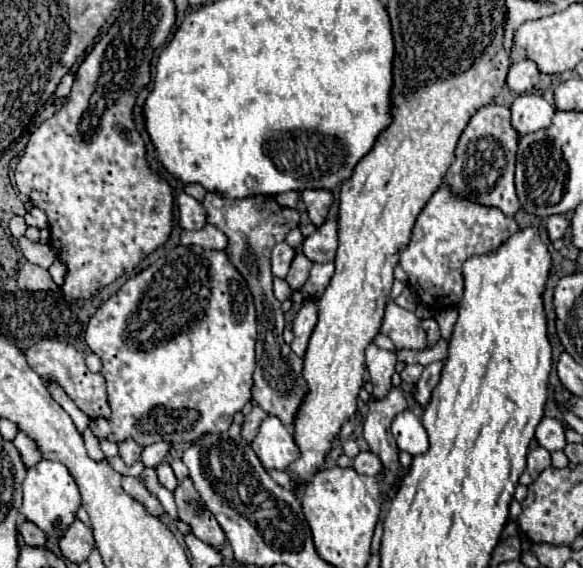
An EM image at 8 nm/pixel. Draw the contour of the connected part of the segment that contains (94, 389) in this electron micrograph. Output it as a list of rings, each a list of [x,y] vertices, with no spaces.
[[[42,339],[34,347],[30,347],[24,355],[26,355],[28,365],[42,377],[44,385],[48,385],[48,381],[56,381],[56,385],[60,385],[64,389],[64,393],[76,403],[76,407],[82,409],[90,419],[98,419],[98,417],[108,419],[110,417],[104,377],[102,377],[102,373],[92,373],[86,367],[84,355],[76,347],[56,341],[56,339]]]

